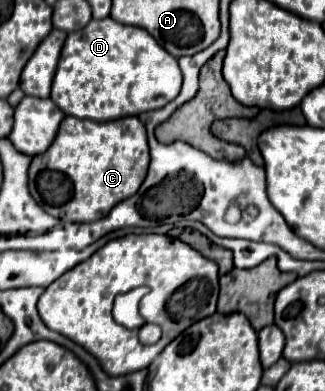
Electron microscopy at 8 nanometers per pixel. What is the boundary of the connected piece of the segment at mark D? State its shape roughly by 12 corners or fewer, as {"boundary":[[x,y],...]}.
{"boundary":[[113,18],[69,32],[51,100],[105,122],[161,108],[177,60]]}

